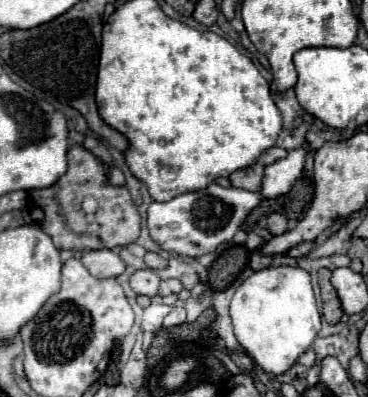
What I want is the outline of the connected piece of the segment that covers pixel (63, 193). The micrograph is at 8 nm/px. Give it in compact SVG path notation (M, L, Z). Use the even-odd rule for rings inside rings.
M80 145L68 149L68 171L46 189L28 191L30 201L44 211L40 223L42 231L54 241L58 249L114 249L134 243L140 235L140 215L130 199L126 187L112 187L106 177L106 165L102 165L90 151ZM92 197L96 209L86 213L82 209L84 199Z

